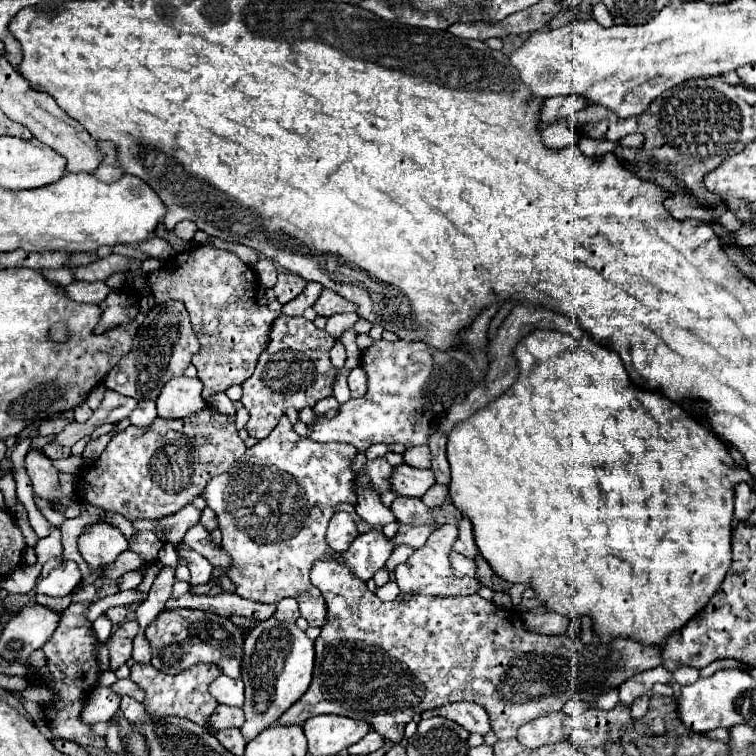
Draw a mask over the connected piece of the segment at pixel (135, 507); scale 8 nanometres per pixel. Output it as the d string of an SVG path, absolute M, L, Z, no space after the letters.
M206 405L202 411L182 417L182 419L162 419L156 417L156 421L150 425L150 429L138 429L128 427L112 437L108 447L102 451L102 455L94 461L92 467L84 469L80 477L80 485L76 487L76 497L90 505L98 505L104 511L116 511L130 521L134 519L158 519L166 517L168 513L176 513L184 505L188 505L194 497L198 497L206 483L232 469L236 461L246 453L244 441L238 437L238 429L232 415L218 413L214 407Z

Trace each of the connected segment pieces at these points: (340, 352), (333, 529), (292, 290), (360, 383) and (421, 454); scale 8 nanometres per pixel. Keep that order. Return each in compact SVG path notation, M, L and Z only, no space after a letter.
M337 341L334 347L330 350L330 360L336 369L344 367L347 359L346 349L340 341Z
M340 511L340 513L334 513L334 517L330 519L330 525L326 531L326 543L330 545L332 551L344 553L350 549L352 541L358 535L360 533L358 533L358 527L356 527L352 515L346 511Z
M284 273L284 275L278 275L278 281L274 285L274 295L276 295L276 301L280 305L286 305L288 301L292 301L294 297L298 297L306 287L306 281L294 273Z
M360 365L350 371L348 385L350 385L352 397L364 397L364 395L366 395L366 389L368 389L368 375L366 375L366 371L364 371Z
M418 445L418 447L410 447L404 451L404 463L418 467L418 469L430 469L430 461L432 461L432 453L428 445Z

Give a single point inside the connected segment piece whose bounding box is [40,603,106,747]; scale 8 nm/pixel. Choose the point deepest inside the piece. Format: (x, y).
(71, 674)

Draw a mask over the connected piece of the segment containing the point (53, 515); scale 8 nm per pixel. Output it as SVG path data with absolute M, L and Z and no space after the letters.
M38 503L38 509L42 511L42 515L52 523L52 525L56 525L56 527L60 527L62 523L64 523L64 513L62 511L56 511L56 509L52 509L52 507L48 507L46 503Z

